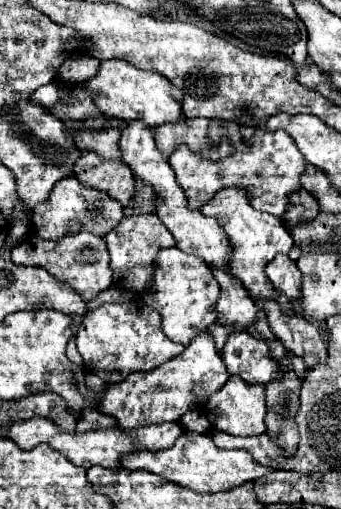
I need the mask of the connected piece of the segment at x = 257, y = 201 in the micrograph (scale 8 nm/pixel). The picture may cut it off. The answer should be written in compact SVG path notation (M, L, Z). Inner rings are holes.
M212 119L208 129L208 139L212 147L216 147L220 141L228 141L232 145L232 153L220 161L210 161L210 159L204 159L200 153L192 153L192 149L188 149L186 145L180 145L176 147L176 151L172 151L174 173L184 193L188 195L190 207L200 209L202 203L206 203L216 191L228 185L236 185L236 187L248 189L250 203L254 209L266 211L274 217L284 217L290 205L290 195L302 189L300 179L306 171L306 159L296 149L296 143L292 141L292 137L284 133L282 129L262 131L262 129L238 125L236 121Z

